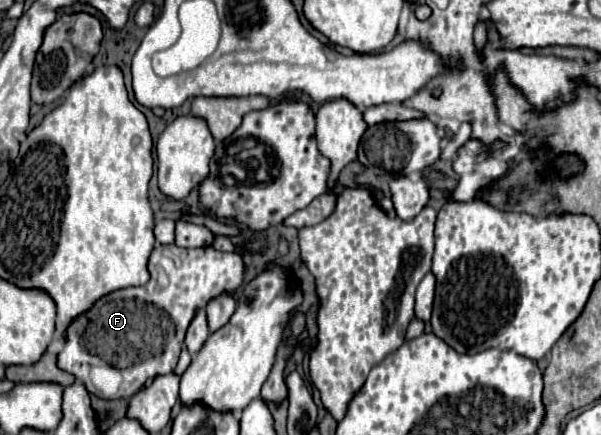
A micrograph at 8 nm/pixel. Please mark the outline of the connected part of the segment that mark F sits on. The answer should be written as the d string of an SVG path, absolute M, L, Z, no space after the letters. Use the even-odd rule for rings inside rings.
M157 244L151 258L149 258L149 272L151 280L141 288L123 288L111 292L95 302L95 306L75 318L73 326L67 332L67 340L63 350L59 352L59 366L73 374L79 382L89 386L89 370L91 366L113 366L123 372L123 386L119 398L131 398L139 392L149 378L163 376L175 370L187 326L195 318L195 314L207 306L209 300L219 298L221 294L233 296L237 288L243 284L245 264L237 252L219 252L213 246L205 248L179 248L177 244L163 246Z

